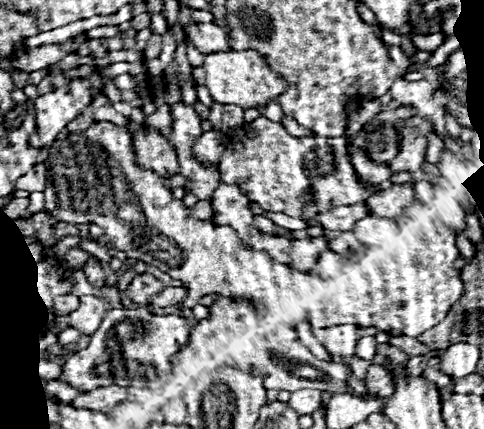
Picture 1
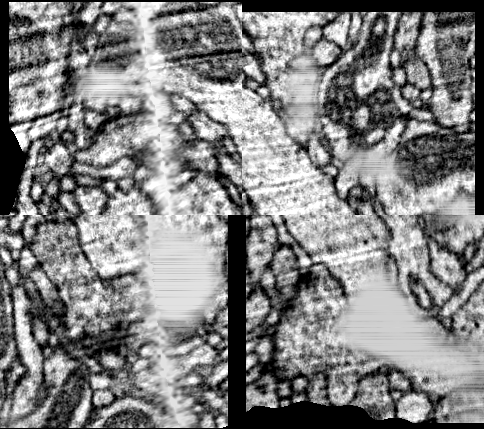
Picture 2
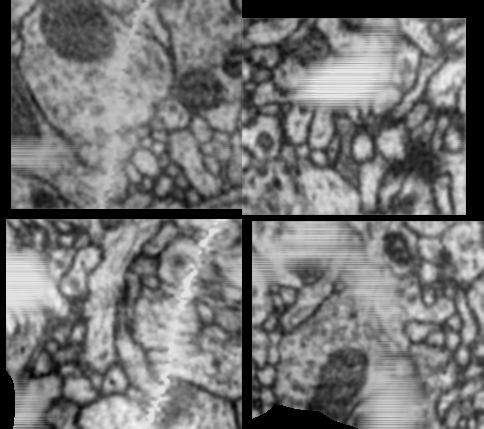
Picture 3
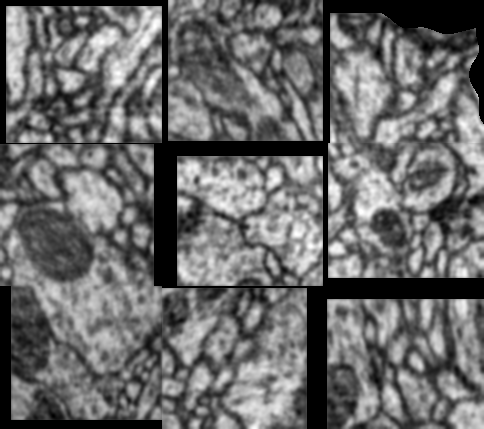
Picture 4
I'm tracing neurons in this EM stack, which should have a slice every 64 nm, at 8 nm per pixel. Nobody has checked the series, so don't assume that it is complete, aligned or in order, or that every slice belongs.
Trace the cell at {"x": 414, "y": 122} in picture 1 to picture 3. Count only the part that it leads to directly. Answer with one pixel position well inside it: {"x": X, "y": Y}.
{"x": 223, "y": 152}

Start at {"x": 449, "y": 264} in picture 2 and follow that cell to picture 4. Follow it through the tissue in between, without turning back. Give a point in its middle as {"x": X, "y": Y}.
{"x": 415, "y": 261}

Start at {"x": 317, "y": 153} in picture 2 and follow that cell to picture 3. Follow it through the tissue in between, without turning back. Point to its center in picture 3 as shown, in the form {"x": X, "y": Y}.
{"x": 296, "y": 122}

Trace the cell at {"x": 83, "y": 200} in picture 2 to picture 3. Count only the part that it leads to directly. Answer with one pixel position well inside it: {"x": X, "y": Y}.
{"x": 63, "y": 414}

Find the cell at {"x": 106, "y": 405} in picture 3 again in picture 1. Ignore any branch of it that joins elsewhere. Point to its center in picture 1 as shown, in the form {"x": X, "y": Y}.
{"x": 244, "y": 78}

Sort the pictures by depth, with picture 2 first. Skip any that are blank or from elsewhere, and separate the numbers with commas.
2, 1, 4, 3

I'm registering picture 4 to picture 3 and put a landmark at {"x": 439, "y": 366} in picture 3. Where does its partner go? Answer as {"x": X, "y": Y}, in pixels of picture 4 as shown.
{"x": 418, "y": 402}

